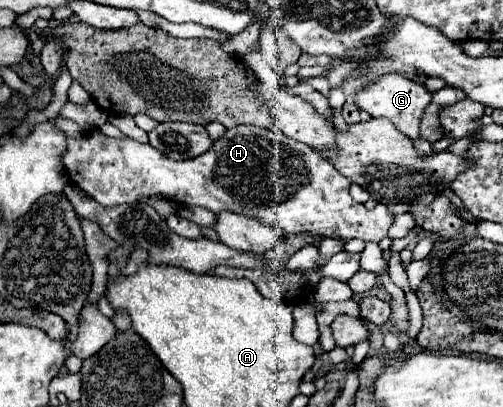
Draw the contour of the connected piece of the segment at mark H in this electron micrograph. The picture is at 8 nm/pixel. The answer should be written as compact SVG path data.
M235 126L229 128L213 146L191 160L171 160L149 144L139 144L131 138L111 138L99 130L87 132L79 138L67 136L67 150L61 156L63 166L67 168L69 180L79 186L85 194L97 200L101 206L121 206L133 204L139 198L165 196L167 200L181 206L201 206L215 214L221 210L231 210L235 214L245 214L269 226L275 226L287 234L313 234L313 236L331 236L347 242L351 238L379 242L387 236L387 230L393 222L393 214L385 204L377 204L373 210L367 210L363 204L355 202L349 196L349 180L335 170L335 166L317 150L311 150L307 144L301 144L293 138L287 138L279 128L259 128L259 126Z

